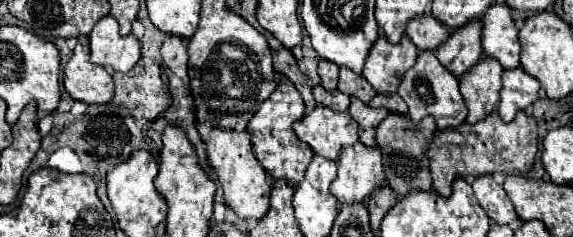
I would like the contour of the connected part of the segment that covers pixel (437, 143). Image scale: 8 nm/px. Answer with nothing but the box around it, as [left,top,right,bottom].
[426,111,536,195]

